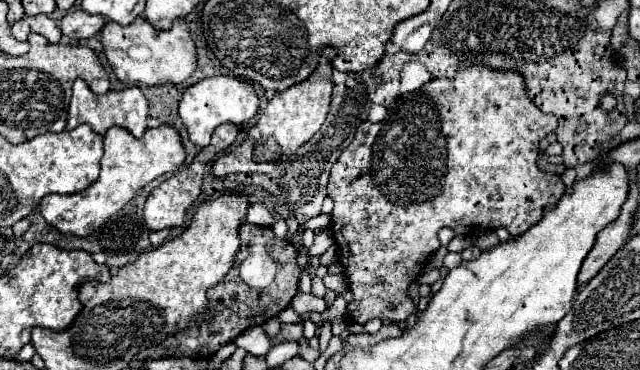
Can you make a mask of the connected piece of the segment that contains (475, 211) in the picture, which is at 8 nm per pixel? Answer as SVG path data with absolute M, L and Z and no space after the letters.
M462 64L456 78L450 82L448 78L436 78L428 84L424 84L420 90L404 94L400 100L396 100L398 106L390 108L390 116L382 122L362 122L354 140L350 146L340 154L340 158L334 162L330 180L328 180L328 194L334 194L334 210L332 210L332 236L336 238L338 250L340 250L340 264L346 272L346 278L350 282L350 292L352 292L352 302L346 306L346 320L356 322L364 326L372 318L390 318L394 322L404 322L408 316L416 314L416 306L412 298L408 296L408 286L410 282L420 276L424 270L428 258L440 248L438 232L440 228L452 228L458 234L470 234L470 236L480 236L486 230L496 230L496 228L506 228L512 236L520 236L532 224L536 224L542 218L544 208L554 206L562 198L562 180L560 176L540 172L536 166L538 158L538 142L540 138L546 138L550 132L558 128L558 120L552 114L540 112L536 106L532 106L532 100L528 98L524 90L524 82L520 74L516 72L494 72L488 66L466 66Z

